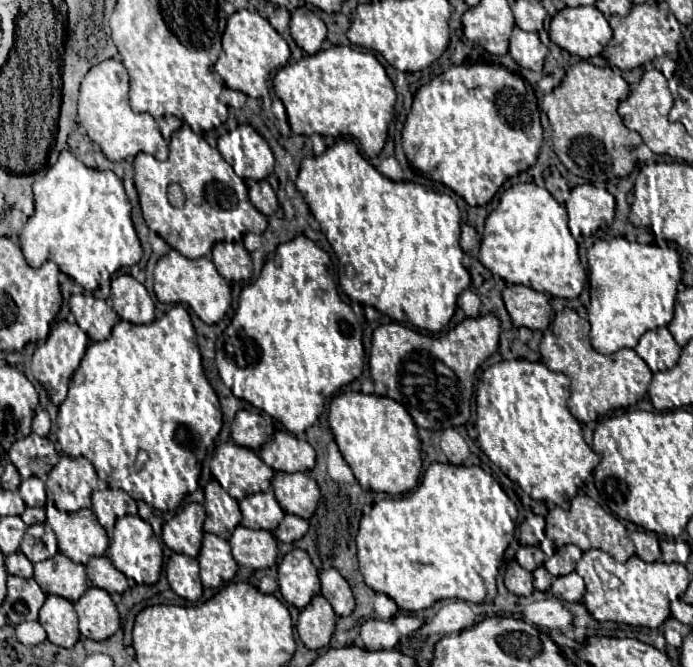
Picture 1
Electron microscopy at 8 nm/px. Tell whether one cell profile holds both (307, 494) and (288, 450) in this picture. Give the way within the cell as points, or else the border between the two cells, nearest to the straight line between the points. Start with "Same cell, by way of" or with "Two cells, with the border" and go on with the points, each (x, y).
Two cells, with the border (275, 473), (303, 472), (309, 474)

